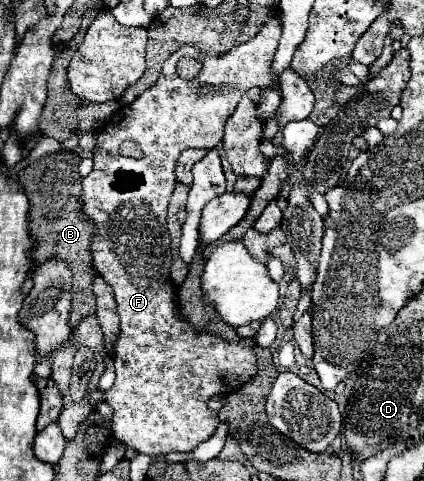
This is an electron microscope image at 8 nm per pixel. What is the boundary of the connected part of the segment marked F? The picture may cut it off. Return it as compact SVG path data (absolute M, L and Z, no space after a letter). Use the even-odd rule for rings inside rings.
M271 18L255 38L245 44L231 48L219 56L197 56L203 62L203 72L193 80L183 80L177 74L177 62L183 54L193 56L195 46L187 44L171 54L161 70L159 80L145 90L133 104L121 108L107 120L99 132L99 144L93 150L93 172L83 178L83 210L81 214L95 222L95 234L91 242L93 264L97 272L113 288L117 300L117 314L121 318L121 332L115 342L115 384L105 392L107 404L113 408L111 432L113 436L139 454L159 456L169 452L191 452L201 442L211 438L219 426L215 410L207 406L211 396L227 396L249 382L257 372L257 358L253 352L255 340L227 342L213 334L195 332L179 312L179 300L175 284L169 278L171 254L169 254L169 232L165 226L167 204L175 188L175 164L185 148L215 148L223 138L223 128L231 112L235 112L239 98L253 86L267 88L273 84L271 60L277 52L281 28L279 20ZM133 140L141 146L143 158L125 158L119 154L119 144Z

